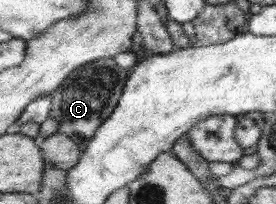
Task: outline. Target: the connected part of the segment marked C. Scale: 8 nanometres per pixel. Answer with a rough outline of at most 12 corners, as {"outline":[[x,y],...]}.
{"outline":[[113,58],[79,66],[50,94],[58,133],[92,138],[130,71]]}

